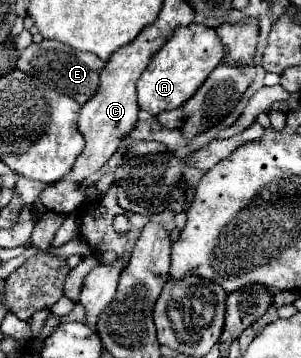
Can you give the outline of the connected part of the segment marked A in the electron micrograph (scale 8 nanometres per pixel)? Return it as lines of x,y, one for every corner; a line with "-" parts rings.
193,23
189,27
177,27
173,37
153,55
149,67
137,81
139,109
157,117
157,113
181,107
203,85
209,73
221,63
223,53
225,49
213,27
201,23

